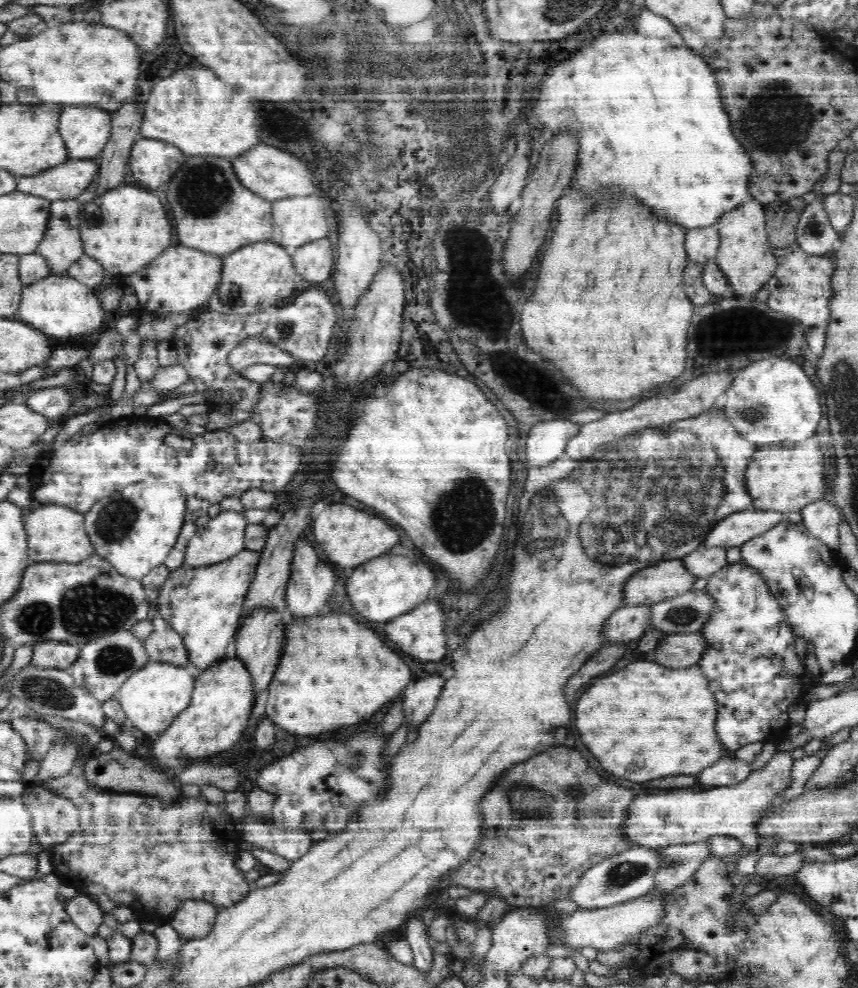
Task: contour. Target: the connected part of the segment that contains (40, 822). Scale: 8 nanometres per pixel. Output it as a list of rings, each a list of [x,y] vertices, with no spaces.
[[[42,783],[28,785],[21,796],[32,815],[35,833],[44,850],[62,845],[79,832],[79,810],[72,802],[45,789]]]

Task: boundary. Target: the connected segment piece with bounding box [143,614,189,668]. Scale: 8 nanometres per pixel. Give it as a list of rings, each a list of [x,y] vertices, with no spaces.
[[[160,614],[153,618],[152,624],[154,625],[153,631],[143,640],[144,648],[150,660],[152,662],[167,662],[169,665],[180,666],[181,668],[188,666],[188,651],[184,646],[182,637],[166,623],[166,619],[162,618]]]

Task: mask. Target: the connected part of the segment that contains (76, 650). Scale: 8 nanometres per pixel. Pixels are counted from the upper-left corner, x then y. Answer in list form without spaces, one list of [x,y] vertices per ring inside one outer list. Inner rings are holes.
[[[56,640],[40,641],[33,646],[31,664],[36,668],[70,669],[78,660],[81,650],[80,644]]]

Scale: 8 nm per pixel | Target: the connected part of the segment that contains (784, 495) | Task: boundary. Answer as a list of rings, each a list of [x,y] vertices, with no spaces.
[[[814,438],[796,444],[758,448],[754,461],[747,469],[747,490],[753,498],[752,509],[798,512],[826,492],[824,454]]]

